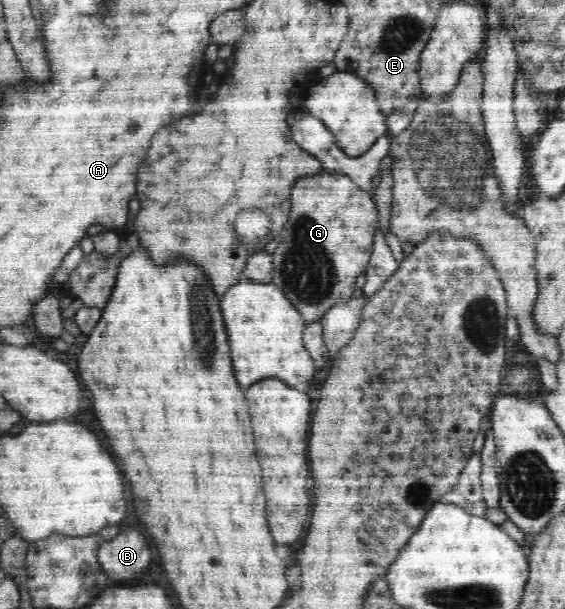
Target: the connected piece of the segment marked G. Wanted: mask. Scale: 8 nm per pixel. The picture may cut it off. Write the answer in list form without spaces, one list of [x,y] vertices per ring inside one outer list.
[[[325,171],[315,177],[301,178],[290,191],[290,214],[274,257],[274,277],[271,280],[280,287],[297,311],[301,311],[305,323],[321,322],[334,305],[350,302],[355,291],[355,279],[365,274],[377,231],[377,206],[369,192],[361,190],[349,175]]]

